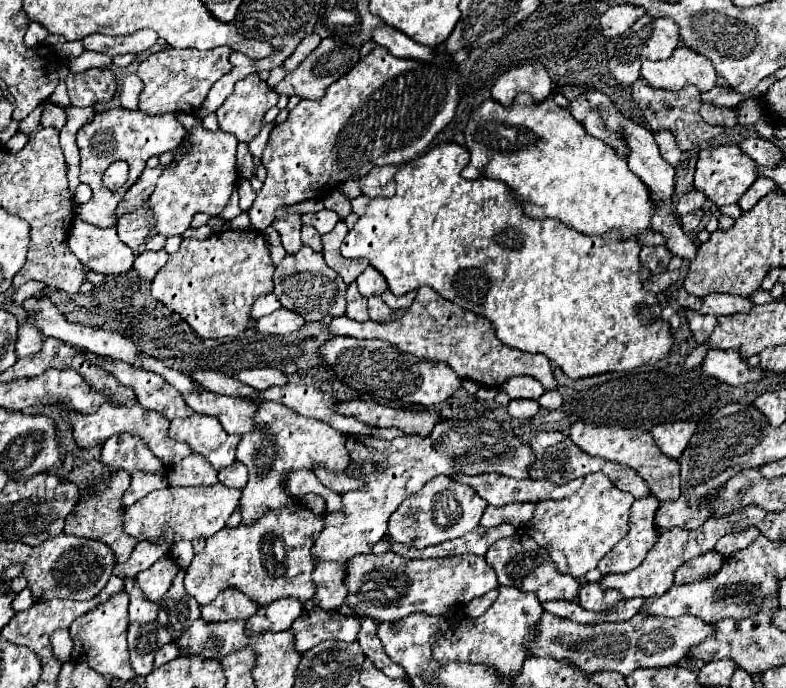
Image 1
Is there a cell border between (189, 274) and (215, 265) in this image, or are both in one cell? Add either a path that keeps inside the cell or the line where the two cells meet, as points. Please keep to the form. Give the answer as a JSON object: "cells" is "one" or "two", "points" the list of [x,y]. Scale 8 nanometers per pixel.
{"cells":"one","points":[[202,269]]}

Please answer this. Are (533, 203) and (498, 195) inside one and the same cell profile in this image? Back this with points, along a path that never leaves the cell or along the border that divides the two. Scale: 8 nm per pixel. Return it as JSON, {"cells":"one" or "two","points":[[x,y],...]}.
{"cells":"two","points":[[489,178],[504,182],[509,191],[513,193],[513,199],[517,202],[517,205],[522,207],[526,216],[535,219],[548,217]]}

